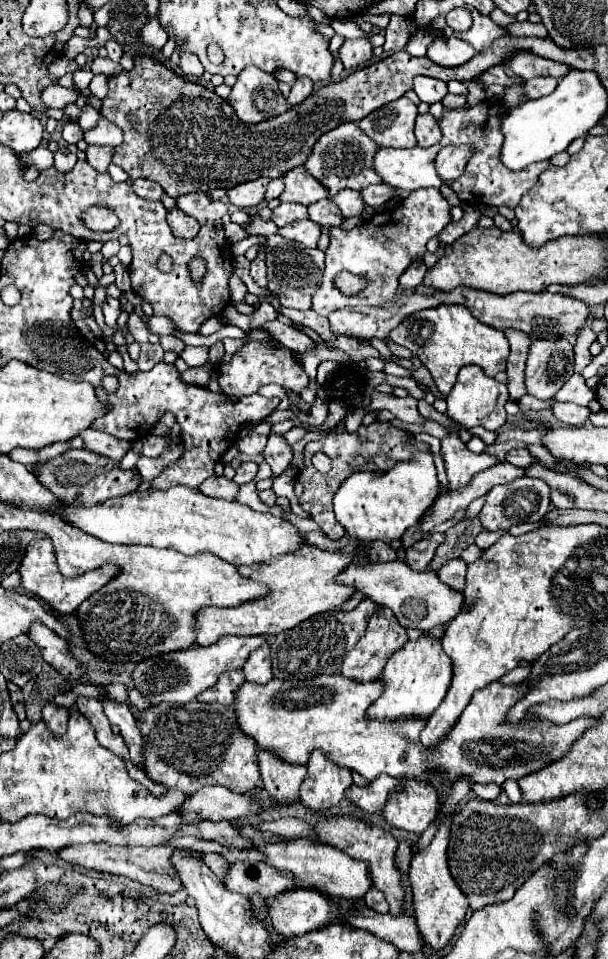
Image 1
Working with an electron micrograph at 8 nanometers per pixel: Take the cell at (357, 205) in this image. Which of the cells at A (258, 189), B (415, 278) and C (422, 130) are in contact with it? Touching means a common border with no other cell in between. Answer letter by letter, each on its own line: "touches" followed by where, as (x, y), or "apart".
A: apart
B: apart
C: apart

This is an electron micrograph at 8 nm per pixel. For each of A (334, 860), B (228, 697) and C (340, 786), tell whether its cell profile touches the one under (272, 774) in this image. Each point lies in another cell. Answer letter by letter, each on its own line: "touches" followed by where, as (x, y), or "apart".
A: apart
B: apart
C: touches (302, 782)

